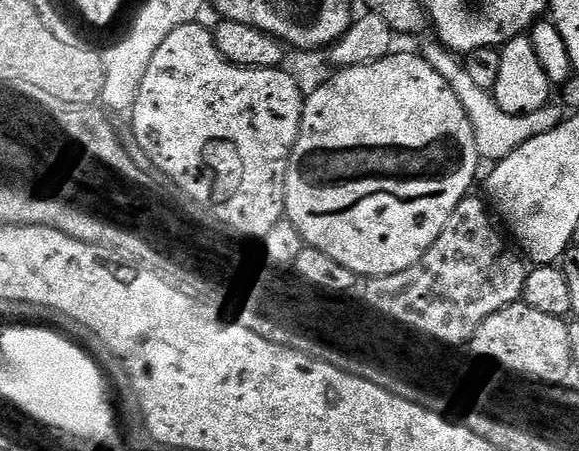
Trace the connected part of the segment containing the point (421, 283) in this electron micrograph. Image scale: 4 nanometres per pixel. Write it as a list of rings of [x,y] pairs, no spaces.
[[[468,194],[457,210],[449,214],[449,222],[437,234],[437,242],[409,270],[373,276],[366,281],[371,303],[441,336],[446,345],[466,345],[485,318],[510,304],[520,303],[529,271],[528,261],[505,235],[488,201],[475,195]]]

